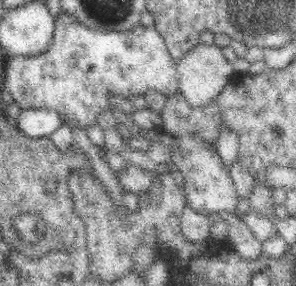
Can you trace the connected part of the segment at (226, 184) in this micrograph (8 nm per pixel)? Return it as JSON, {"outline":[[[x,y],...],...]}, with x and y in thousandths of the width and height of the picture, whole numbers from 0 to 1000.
{"outline":[[[652,458],[608,476],[595,493],[605,514],[591,524],[574,517],[581,531],[574,566],[598,584],[595,591],[618,615],[628,720],[699,755],[750,741],[791,745],[807,692],[777,601],[733,538],[733,507],[693,497],[679,476],[652,469]]]}

